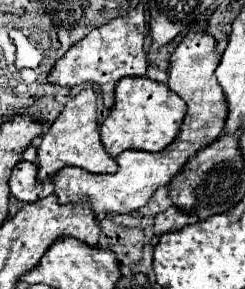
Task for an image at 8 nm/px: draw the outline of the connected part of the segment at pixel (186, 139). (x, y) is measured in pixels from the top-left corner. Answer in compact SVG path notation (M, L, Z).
M203 30L189 32L173 52L171 68L169 68L169 88L177 96L181 96L187 104L187 114L175 142L157 154L147 154L139 150L121 152L117 156L119 170L109 176L91 174L75 166L67 166L59 170L51 178L59 202L73 204L73 202L79 202L83 196L89 196L95 214L101 214L101 212L125 214L145 206L149 198L155 194L155 190L159 186L167 186L185 166L185 162L191 156L195 156L195 152L199 152L203 146L211 144L215 138L223 134L223 120L227 120L227 100L223 100L223 90L215 80L215 68L219 60L221 60L221 54L217 52L217 42L209 32L203 32Z

